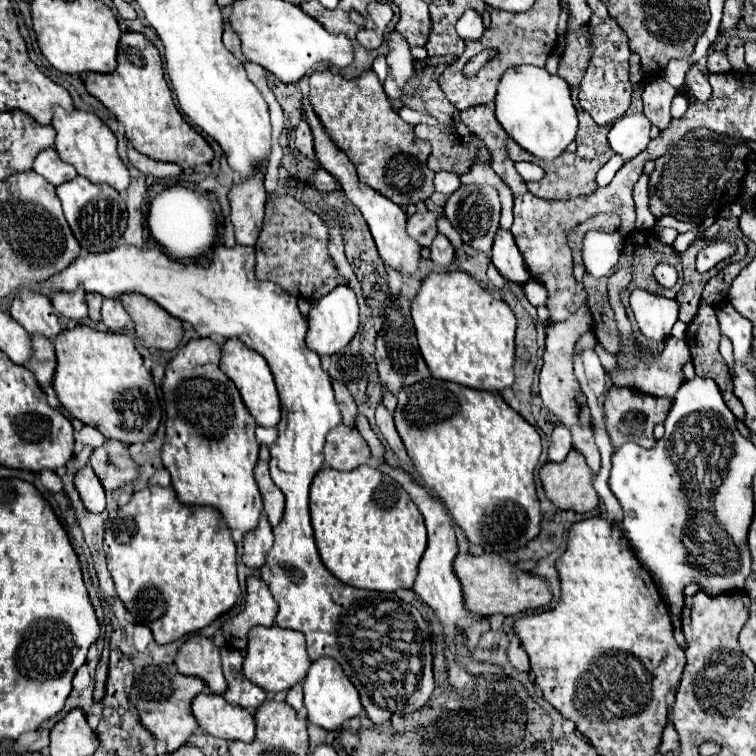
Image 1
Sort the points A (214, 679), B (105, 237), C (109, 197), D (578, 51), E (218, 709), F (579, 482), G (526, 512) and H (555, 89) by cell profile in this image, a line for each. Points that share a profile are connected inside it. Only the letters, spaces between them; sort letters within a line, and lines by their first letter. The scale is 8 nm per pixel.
A
B C
D
E
F
G
H

